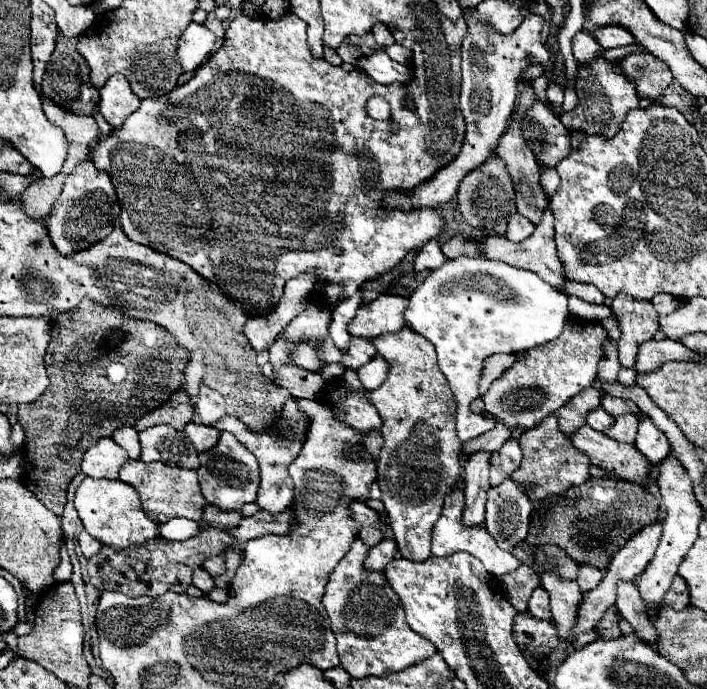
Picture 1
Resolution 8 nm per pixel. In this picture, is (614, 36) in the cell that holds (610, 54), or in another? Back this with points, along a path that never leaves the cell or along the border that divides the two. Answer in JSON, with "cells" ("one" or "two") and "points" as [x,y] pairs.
{"cells":"two","points":[[601,50],[607,50],[615,47],[626,47],[629,45],[637,44]]}

